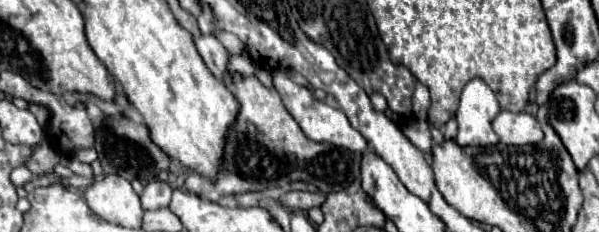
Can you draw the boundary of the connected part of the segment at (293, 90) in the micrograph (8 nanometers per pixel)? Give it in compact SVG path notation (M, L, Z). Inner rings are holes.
M272 71L272 83L274 83L274 89L280 93L284 107L296 119L296 123L300 125L300 129L304 131L304 135L308 139L320 141L320 143L332 143L336 147L344 147L344 149L350 149L350 151L360 151L360 153L366 151L366 147L368 147L366 139L350 125L350 121L348 121L348 117L344 115L342 109L330 107L324 101L316 99L306 87L290 81L284 71Z

